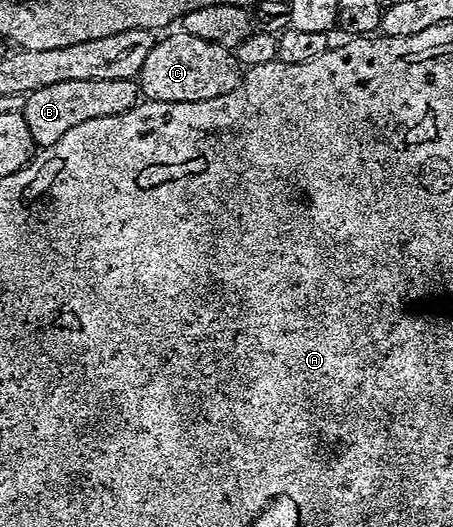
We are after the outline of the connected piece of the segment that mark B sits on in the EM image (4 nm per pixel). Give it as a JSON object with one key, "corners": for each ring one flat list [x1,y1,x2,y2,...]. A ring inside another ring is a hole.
{"corners":[[96,79,95,81,59,81,59,85,47,85,43,89,35,89,25,96,25,108,21,116,27,121,27,129,31,129,31,137,38,148,50,147,67,133,67,129,75,129,75,125,83,125,83,121,91,121,95,117,111,117,119,113,127,113,139,101,139,83,137,79]]}

